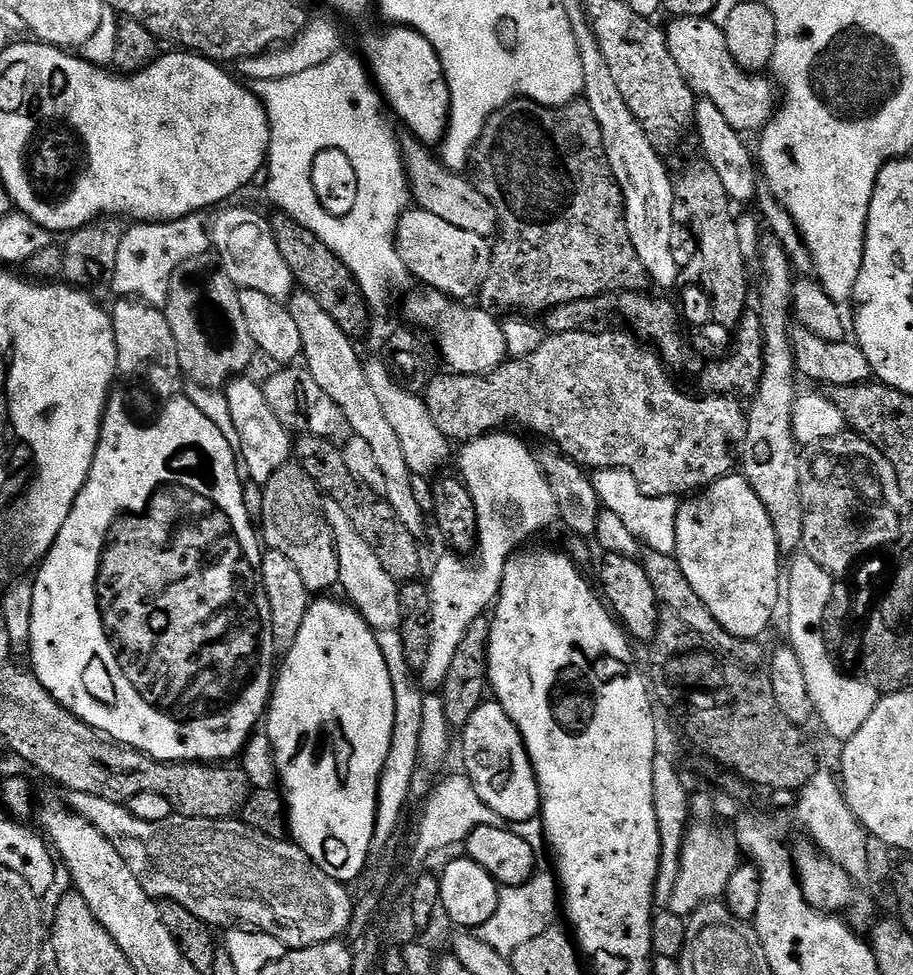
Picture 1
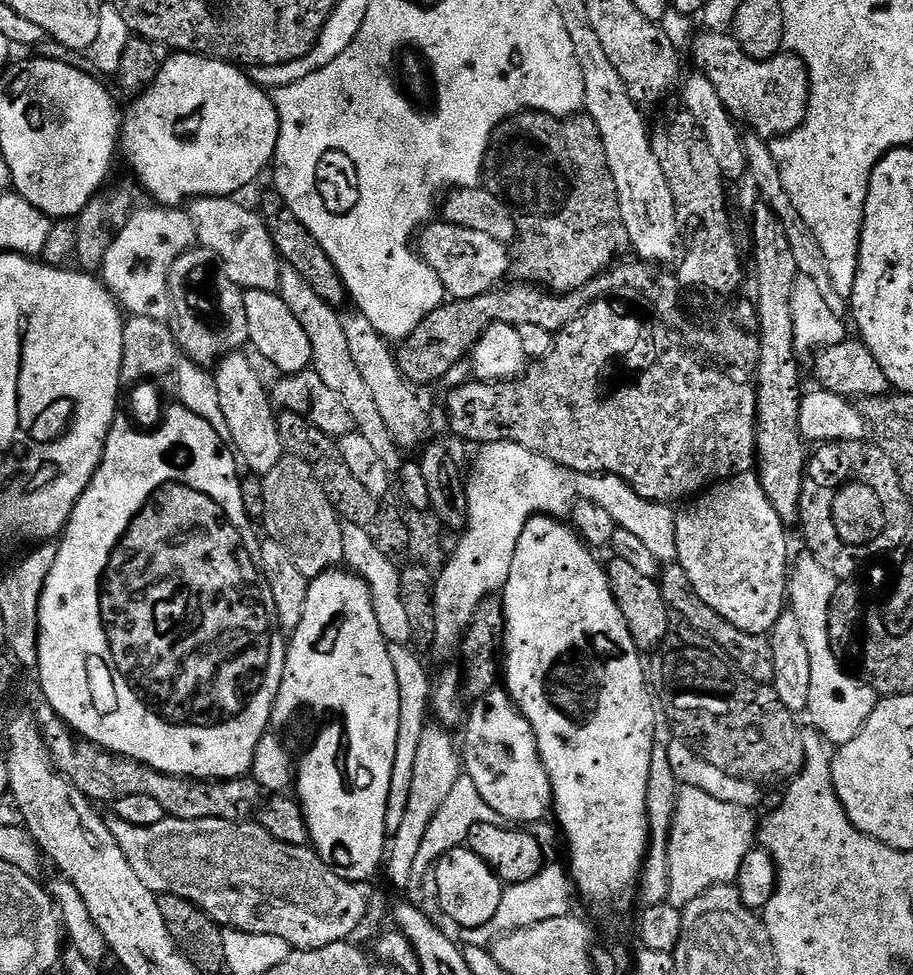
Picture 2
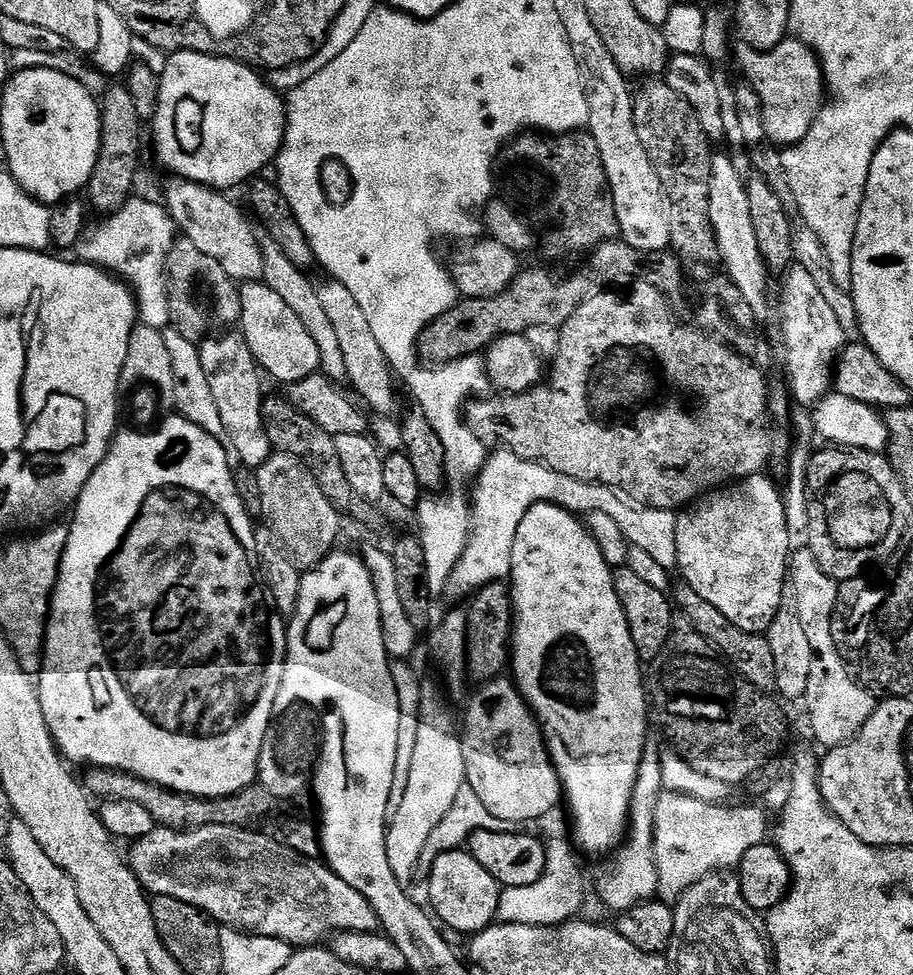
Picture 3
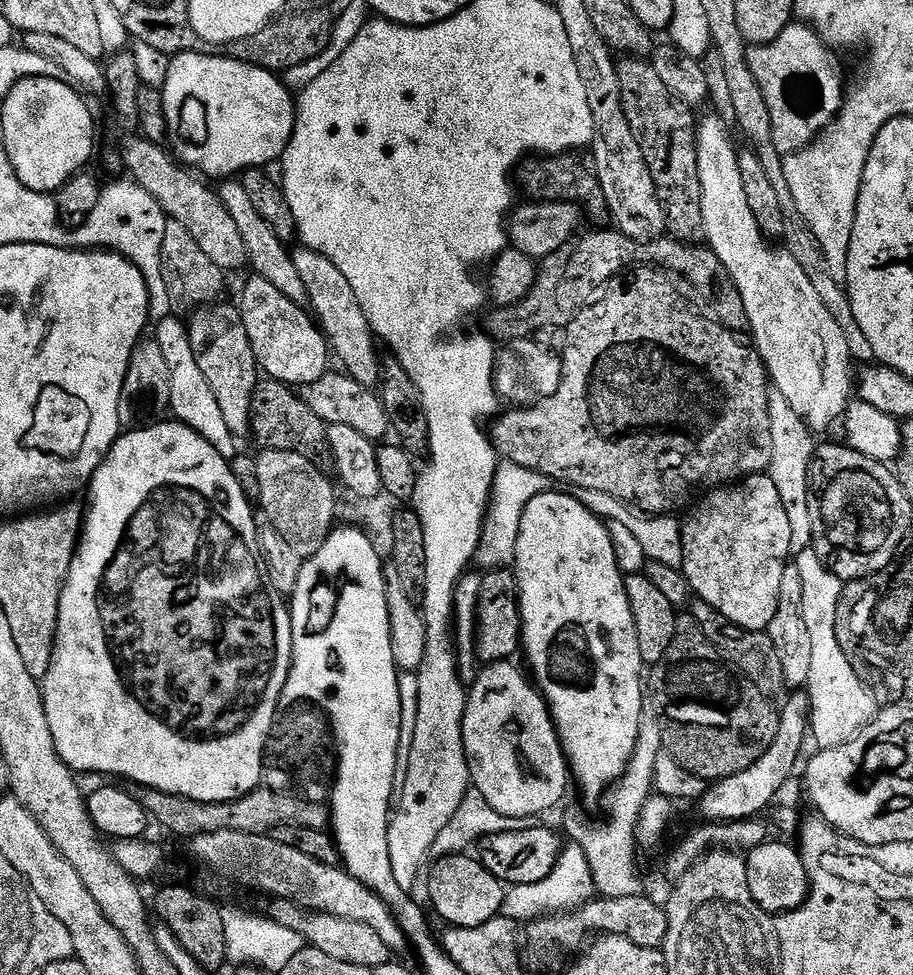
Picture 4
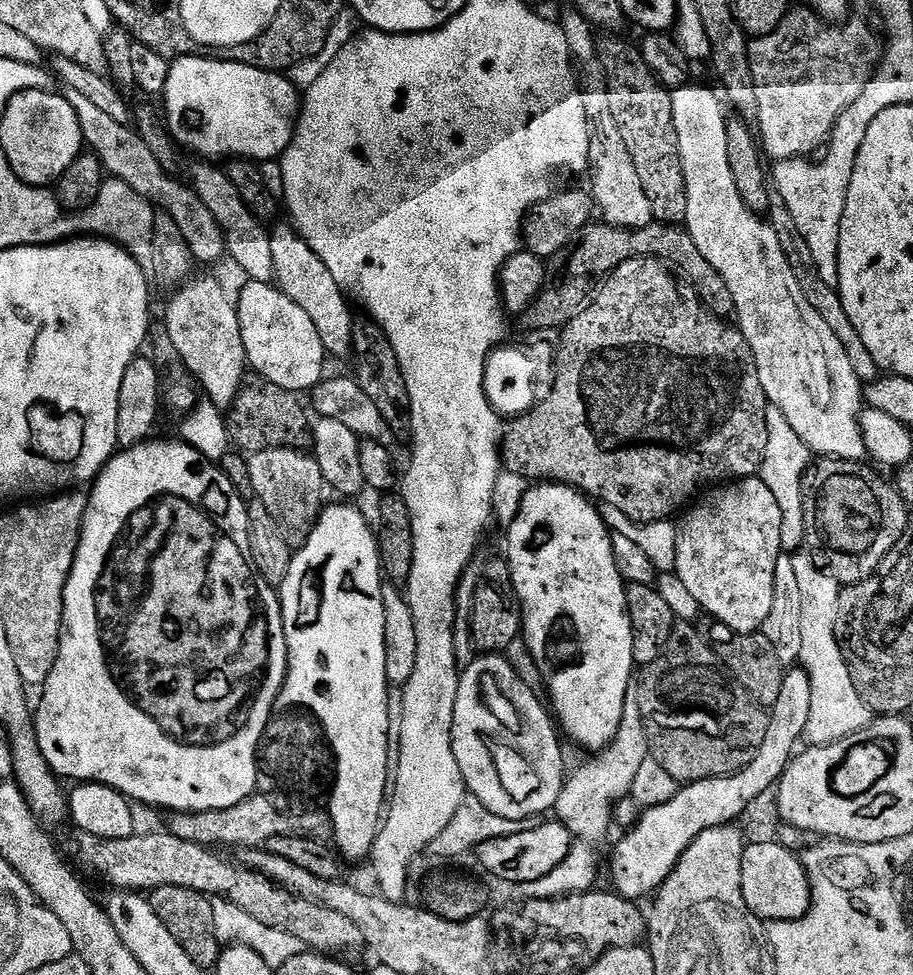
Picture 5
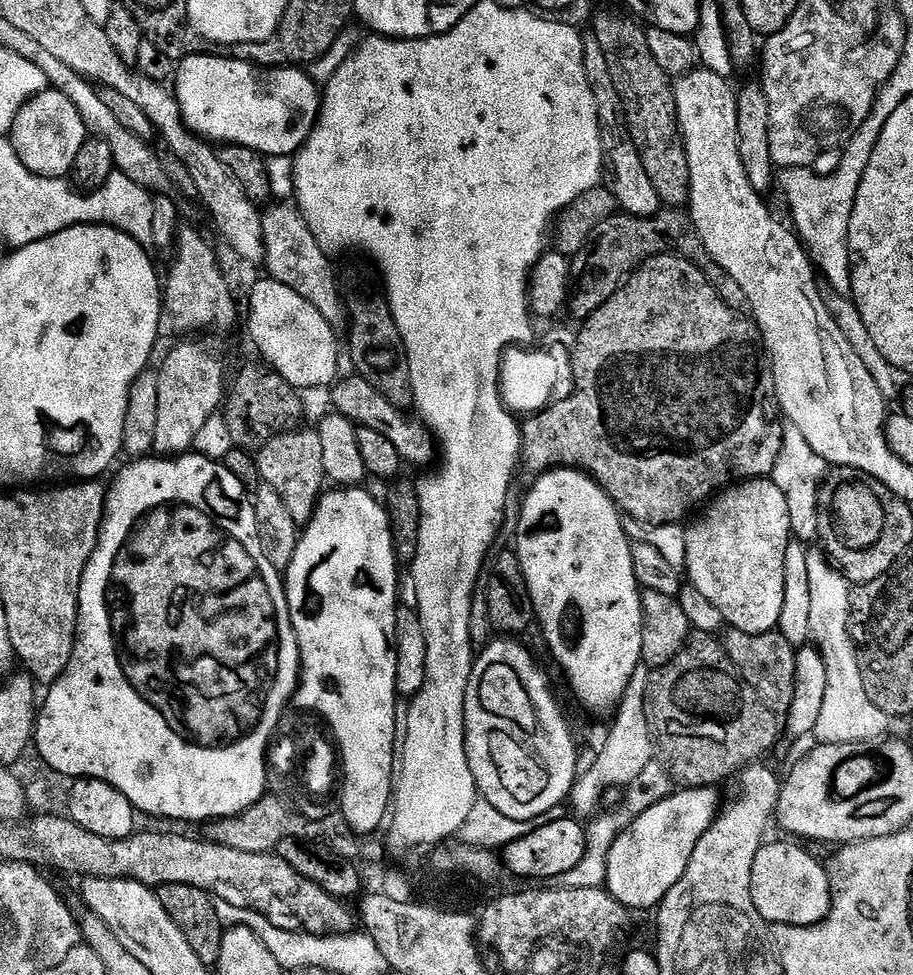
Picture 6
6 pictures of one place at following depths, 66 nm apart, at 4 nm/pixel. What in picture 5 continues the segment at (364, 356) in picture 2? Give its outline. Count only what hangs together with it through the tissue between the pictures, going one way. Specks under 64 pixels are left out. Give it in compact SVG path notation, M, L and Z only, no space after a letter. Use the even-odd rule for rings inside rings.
M285 222L281 228L271 229L272 250L274 250L274 262L276 271L275 279L284 293L315 322L321 339L324 340L325 349L336 356L344 356L354 344L354 327L352 328L352 312L344 301L345 289L340 281L334 278L334 274L324 259L308 245L305 237L297 231L291 223Z

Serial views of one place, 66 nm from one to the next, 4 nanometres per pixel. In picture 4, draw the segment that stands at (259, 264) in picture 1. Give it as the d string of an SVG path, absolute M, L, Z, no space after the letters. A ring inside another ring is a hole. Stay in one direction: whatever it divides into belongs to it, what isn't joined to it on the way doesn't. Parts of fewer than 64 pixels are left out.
M130 136L125 141L124 150L122 149L125 169L128 168L133 181L155 198L167 219L180 222L202 252L223 271L231 272L243 263L246 264L247 252L241 235L219 195L213 189L208 189L198 180L199 177L192 175L183 165L176 163L163 145L154 144L141 136Z

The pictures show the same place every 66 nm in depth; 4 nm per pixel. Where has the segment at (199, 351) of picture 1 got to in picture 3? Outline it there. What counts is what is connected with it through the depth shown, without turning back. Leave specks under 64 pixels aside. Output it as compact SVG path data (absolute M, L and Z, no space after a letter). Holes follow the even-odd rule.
M179 237L173 244L166 264L166 289L168 291L168 304L170 306L171 325L178 330L184 338L199 343L205 339L214 329L216 322L226 326L237 325L241 316L241 298L237 283L232 281L228 274L224 272L221 265L204 254L190 239Z

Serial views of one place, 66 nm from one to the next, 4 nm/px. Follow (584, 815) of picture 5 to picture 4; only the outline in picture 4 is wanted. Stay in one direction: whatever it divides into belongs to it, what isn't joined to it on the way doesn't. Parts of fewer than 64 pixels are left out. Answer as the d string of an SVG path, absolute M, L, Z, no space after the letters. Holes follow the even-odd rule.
M640 716L638 738L634 752L628 760L627 770L608 796L610 821L598 826L584 822L580 815L572 812L566 816L565 835L568 834L573 839L571 841L577 846L582 858L589 863L591 878L599 897L622 898L641 893L640 872L635 856L636 852L638 853L638 845L635 841L634 828L637 826L638 813L642 810L643 803L654 792L652 787L654 766L663 747L658 724L652 724L652 716Z

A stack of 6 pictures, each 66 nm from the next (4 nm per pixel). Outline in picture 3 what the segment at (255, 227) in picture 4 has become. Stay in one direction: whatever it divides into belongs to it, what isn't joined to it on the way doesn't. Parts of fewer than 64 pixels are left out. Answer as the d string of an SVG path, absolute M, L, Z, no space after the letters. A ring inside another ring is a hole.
M267 234L261 235L259 244L261 256L264 259L263 283L268 284L270 290L274 290L274 294L279 294L285 300L286 306L290 306L290 310L294 310L294 314L298 314L302 326L306 326L306 330L310 333L310 338L314 338L320 351L320 372L332 381L347 381L346 358L342 358L342 349L334 331L334 322L330 322L326 310L322 307L321 300L318 299L317 285L312 284L307 271L300 269L282 254L282 250L279 249L273 238Z

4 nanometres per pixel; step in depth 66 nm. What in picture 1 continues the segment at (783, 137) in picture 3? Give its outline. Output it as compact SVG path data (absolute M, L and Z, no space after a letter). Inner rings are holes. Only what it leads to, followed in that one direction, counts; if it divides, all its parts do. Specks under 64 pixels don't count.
M675 17L670 23L665 33L667 44L697 97L714 102L738 133L756 134L765 128L778 111L777 85L767 75L747 73L740 68L730 52L723 27L714 24L709 17Z

